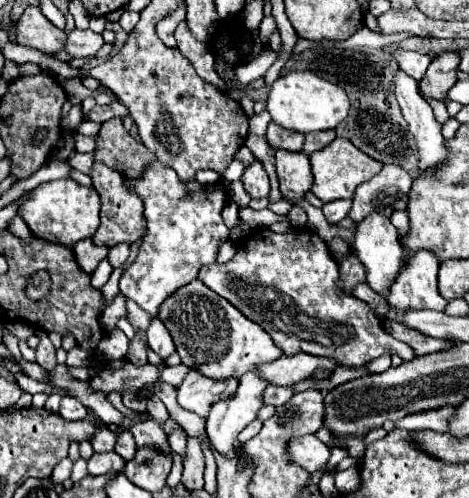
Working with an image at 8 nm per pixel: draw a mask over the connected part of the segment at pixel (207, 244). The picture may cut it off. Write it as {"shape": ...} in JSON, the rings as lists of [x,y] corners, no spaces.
{"shape":[[[153,162],[139,178],[125,178],[127,190],[135,192],[145,206],[147,232],[141,238],[139,254],[121,276],[121,294],[135,300],[145,312],[157,316],[159,306],[181,286],[193,282],[201,266],[213,264],[219,246],[229,238],[229,228],[223,224],[221,210],[229,196],[219,190],[219,184],[199,184],[195,180],[183,182],[175,170]]]}

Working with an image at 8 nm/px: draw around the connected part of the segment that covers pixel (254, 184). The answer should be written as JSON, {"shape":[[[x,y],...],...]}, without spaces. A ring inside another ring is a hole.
{"shape":[[[253,162],[241,176],[241,182],[245,186],[245,192],[251,196],[251,200],[269,198],[269,178],[259,162]]]}

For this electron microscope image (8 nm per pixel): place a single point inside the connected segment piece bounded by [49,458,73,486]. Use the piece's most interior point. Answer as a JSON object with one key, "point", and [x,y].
{"point":[62,471]}

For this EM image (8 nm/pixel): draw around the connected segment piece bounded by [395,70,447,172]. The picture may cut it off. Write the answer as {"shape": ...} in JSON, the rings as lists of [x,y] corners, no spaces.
{"shape":[[[401,70],[395,74],[395,96],[419,146],[419,172],[443,164],[447,160],[447,148],[443,144],[441,124],[435,120],[431,106],[421,98],[417,82]]]}

